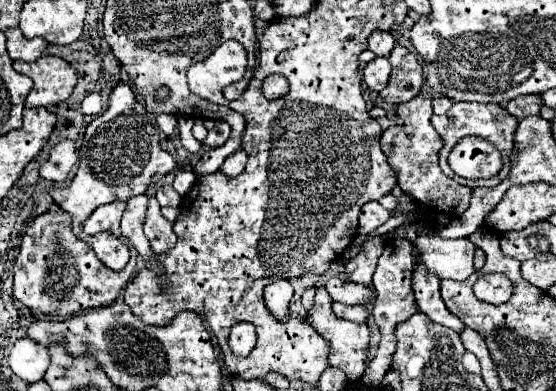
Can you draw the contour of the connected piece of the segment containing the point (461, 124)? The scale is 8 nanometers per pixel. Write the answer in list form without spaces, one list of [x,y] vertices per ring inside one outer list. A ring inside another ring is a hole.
[[[455,102],[447,114],[443,114],[443,116],[433,116],[431,122],[433,122],[433,128],[437,130],[437,134],[439,134],[441,140],[443,140],[443,148],[441,148],[441,152],[439,152],[439,166],[441,166],[441,170],[443,170],[449,178],[453,178],[455,174],[453,174],[453,170],[451,170],[449,164],[447,164],[447,156],[449,156],[451,148],[453,148],[461,138],[465,138],[465,136],[481,136],[481,138],[493,142],[493,144],[499,148],[499,152],[503,154],[503,160],[505,160],[505,162],[503,162],[503,170],[501,170],[499,178],[491,178],[491,180],[481,182],[481,184],[477,184],[475,180],[465,180],[463,186],[469,186],[469,188],[475,188],[475,186],[493,188],[493,186],[497,186],[497,184],[501,182],[501,178],[505,180],[505,178],[509,176],[509,170],[511,170],[509,156],[511,156],[511,150],[513,150],[513,146],[515,146],[515,130],[517,130],[517,124],[519,124],[519,122],[517,122],[517,118],[511,116],[505,108],[501,108],[499,104]]]

